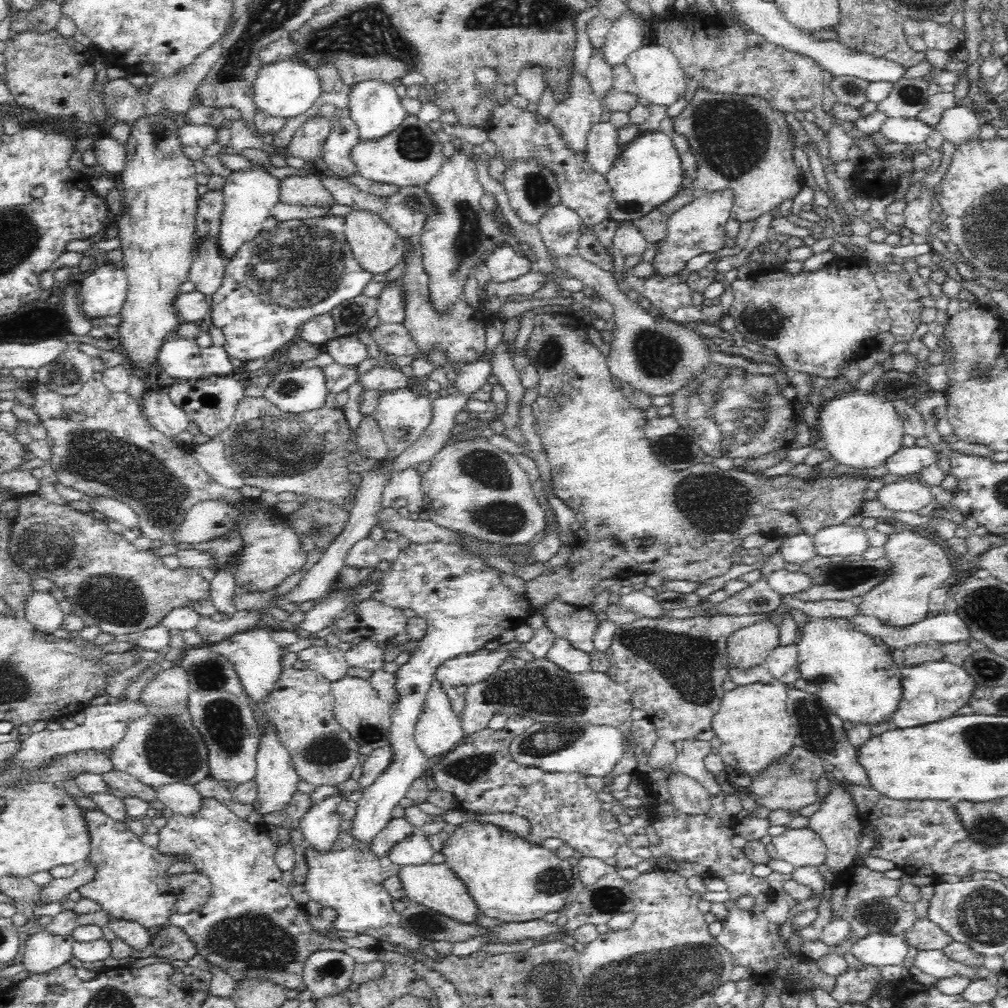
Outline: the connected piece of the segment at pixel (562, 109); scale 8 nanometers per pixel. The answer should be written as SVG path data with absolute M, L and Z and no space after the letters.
M574 70L571 85L571 97L566 103L558 103L548 117L551 126L556 128L562 143L571 152L571 156L583 158L586 161L588 158L588 136L591 129L600 123L603 108L600 107L600 101L594 97L587 79L578 71Z

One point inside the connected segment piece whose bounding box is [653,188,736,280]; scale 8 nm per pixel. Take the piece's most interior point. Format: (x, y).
(699, 227)

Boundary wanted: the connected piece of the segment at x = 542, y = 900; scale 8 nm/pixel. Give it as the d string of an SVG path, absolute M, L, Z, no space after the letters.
M466 821L444 838L441 854L445 863L464 883L478 912L500 922L540 920L546 914L562 912L567 905L572 886L572 865L560 859L556 852L512 837L506 829Z

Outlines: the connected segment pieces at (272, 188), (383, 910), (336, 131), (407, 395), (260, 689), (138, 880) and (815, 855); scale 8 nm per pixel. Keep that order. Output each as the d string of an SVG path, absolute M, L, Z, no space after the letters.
M260 168L260 172L248 174L236 172L223 181L226 210L222 218L219 243L230 260L240 246L254 240L263 231L262 222L270 217L271 209L281 202L282 189L280 189L281 182L271 174L267 174L263 168Z
M342 830L335 851L324 856L307 849L307 859L309 871L302 891L310 901L336 912L336 920L332 922L333 931L345 936L366 934L374 938L378 946L385 940L388 944L406 948L408 952L422 952L422 940L400 926L400 913L394 911L394 902L382 884L389 876L398 874L399 866L388 856L380 858L372 851L358 853L348 839L348 832Z
M343 116L338 124L331 126L330 136L324 146L325 172L339 179L360 175L354 161L354 150L360 144L362 140L356 124L350 116Z
M409 389L381 393L377 409L372 415L383 432L388 447L387 458L394 458L404 452L432 421L432 401L428 397L414 394Z
M262 628L234 634L221 642L204 645L207 652L220 654L232 664L238 674L244 691L253 700L260 701L265 698L267 691L273 688L274 682L280 677L283 667L281 659L284 655L280 648L272 641L271 632Z
M100 810L86 811L88 826L91 828L92 852L88 859L93 860L98 872L96 878L78 890L83 898L98 903L109 916L142 925L148 928L164 928L171 916L195 913L208 904L211 896L211 882L206 875L194 873L181 873L168 875L167 867L175 863L176 859L164 856L158 848L154 849L144 844L140 837L128 830L125 823L118 823Z
M788 829L772 838L777 858L794 867L820 866L827 857L827 846L812 829Z

